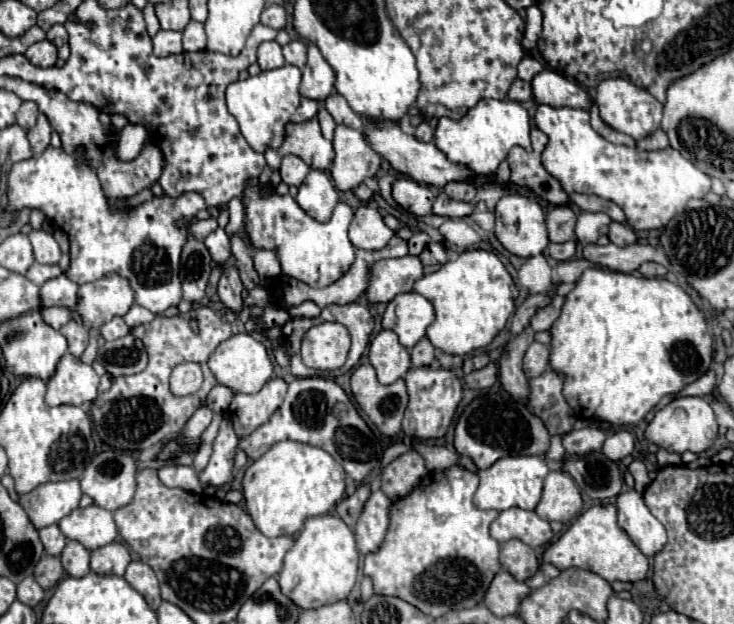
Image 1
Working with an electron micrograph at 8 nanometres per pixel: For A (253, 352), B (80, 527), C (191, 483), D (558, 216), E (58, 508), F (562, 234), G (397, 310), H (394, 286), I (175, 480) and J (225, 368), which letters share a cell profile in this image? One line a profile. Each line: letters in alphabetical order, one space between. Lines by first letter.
A J
B
C I
D F
E
G
H

